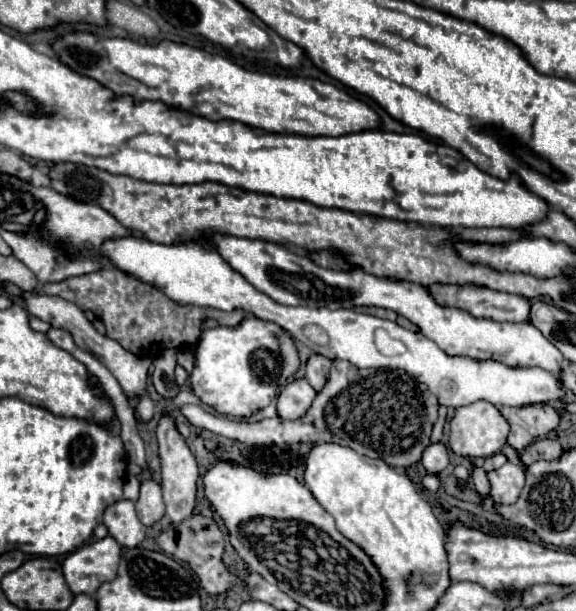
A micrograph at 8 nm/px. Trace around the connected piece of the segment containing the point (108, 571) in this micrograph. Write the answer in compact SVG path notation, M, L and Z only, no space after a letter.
M113 537L87 543L69 553L61 565L73 595L95 595L101 583L115 579L121 547Z

